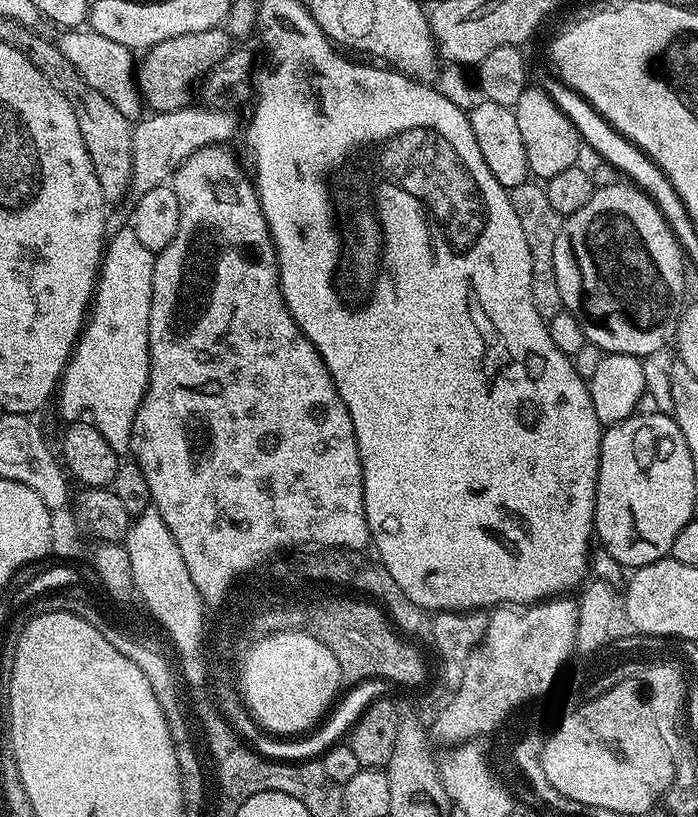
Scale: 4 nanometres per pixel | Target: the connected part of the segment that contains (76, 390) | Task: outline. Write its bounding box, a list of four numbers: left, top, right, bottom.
[58,226,154,454]

